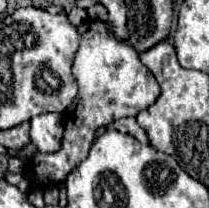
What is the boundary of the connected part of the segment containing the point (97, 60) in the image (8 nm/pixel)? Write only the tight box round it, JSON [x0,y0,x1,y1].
[27,19,161,185]

